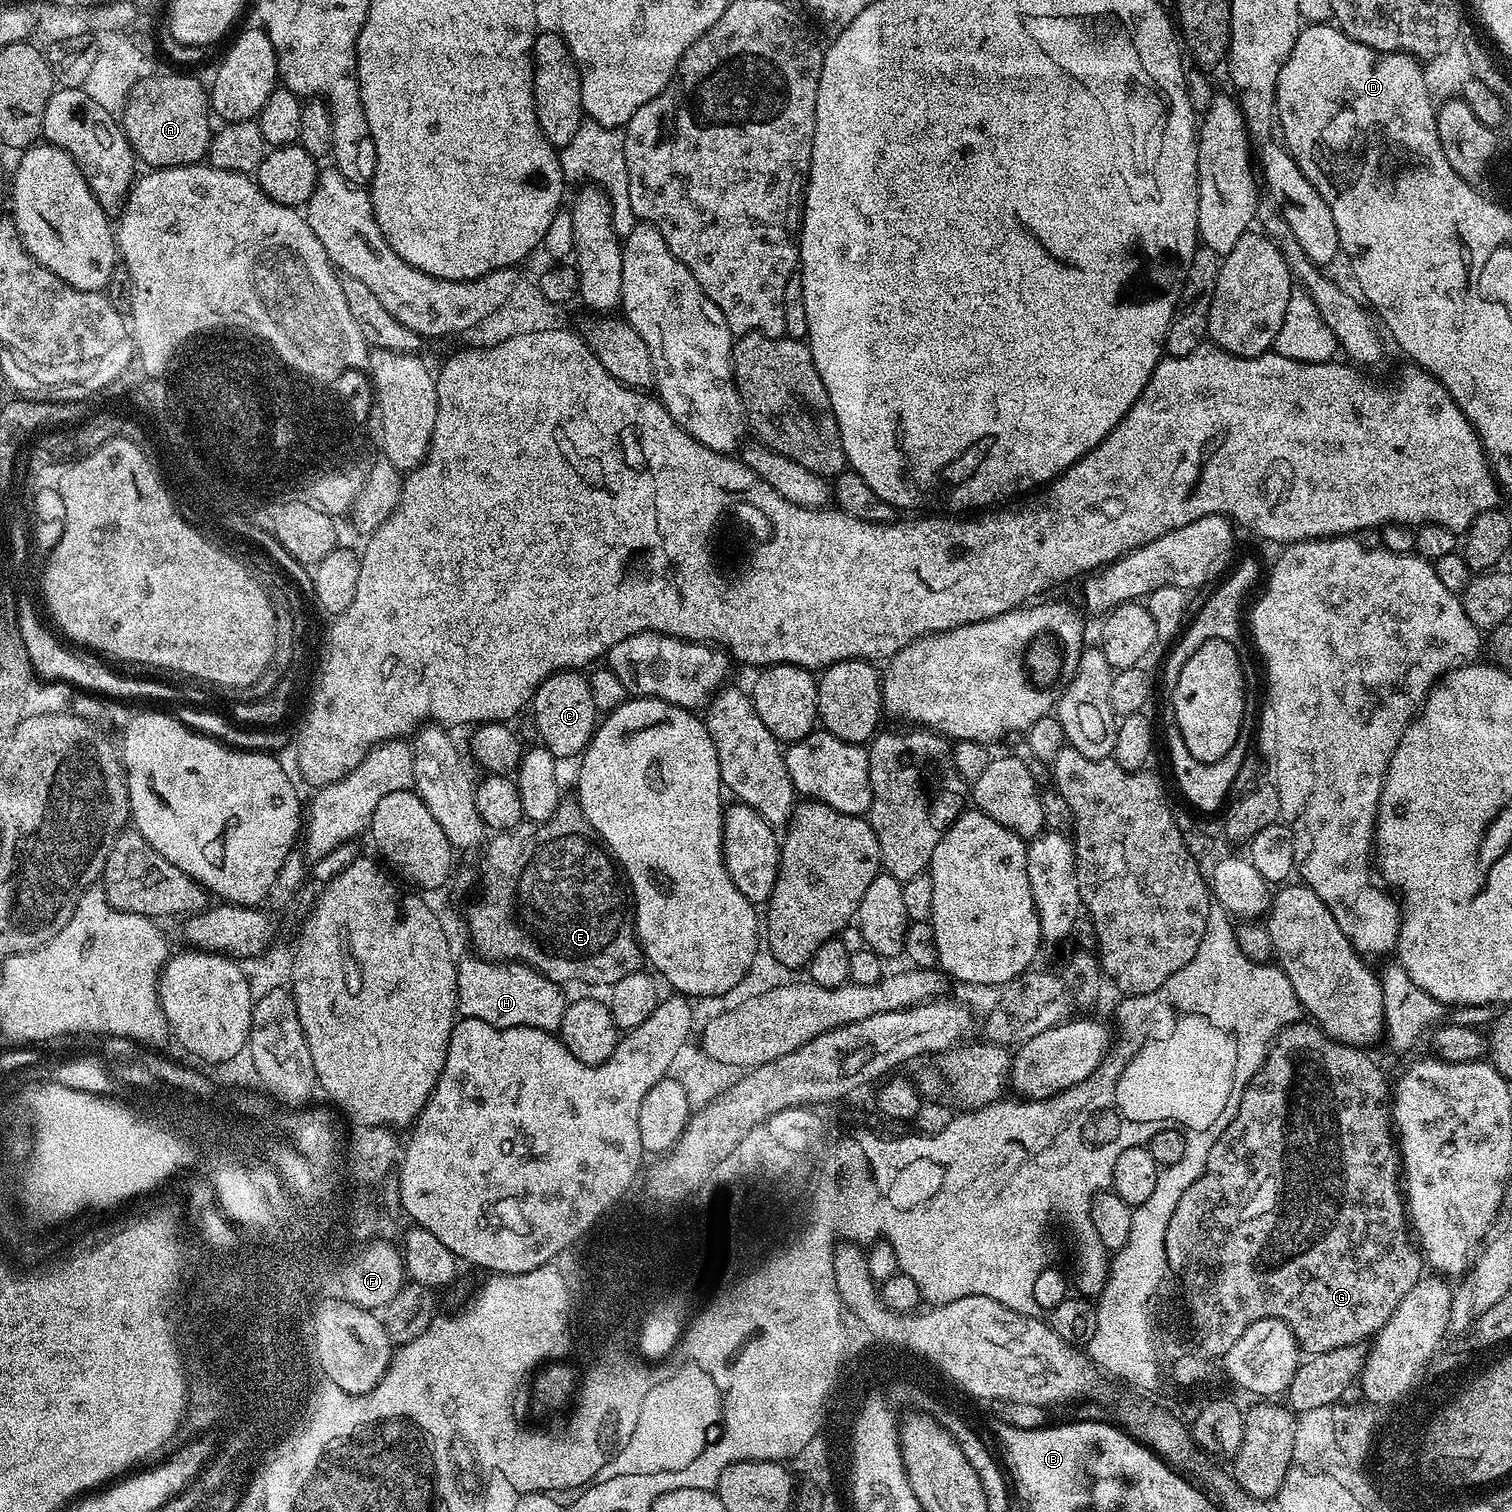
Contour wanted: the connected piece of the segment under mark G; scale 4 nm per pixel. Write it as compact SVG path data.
M1297 1022L1283 1028L1269 1047L1264 1065L1252 1075L1251 1080L1244 1085L1244 1092L1238 1096L1236 1117L1213 1142L1204 1171L1196 1176L1200 1184L1188 1192L1182 1204L1182 1208L1190 1206L1190 1214L1210 1214L1210 1234L1216 1238L1214 1254L1236 1254L1236 1320L1224 1320L1224 1349L1227 1352L1251 1324L1266 1318L1286 1322L1304 1354L1317 1356L1342 1346L1367 1341L1375 1337L1390 1314L1394 1314L1398 1302L1402 1302L1402 1298L1406 1298L1406 1294L1410 1294L1410 1290L1422 1278L1421 1253L1414 1247L1413 1237L1412 1240L1408 1237L1410 1217L1402 1195L1400 1153L1394 1143L1394 1100L1390 1095L1390 1080L1367 1056L1367 1051L1333 1040L1315 1023L1304 1023Z

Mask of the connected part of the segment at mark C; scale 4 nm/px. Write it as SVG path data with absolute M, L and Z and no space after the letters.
M580 670L558 673L536 693L536 698L530 705L531 711L536 711L539 743L560 762L570 759L571 756L579 757L592 743L592 733L598 727L596 694L593 685L588 685L584 675Z

